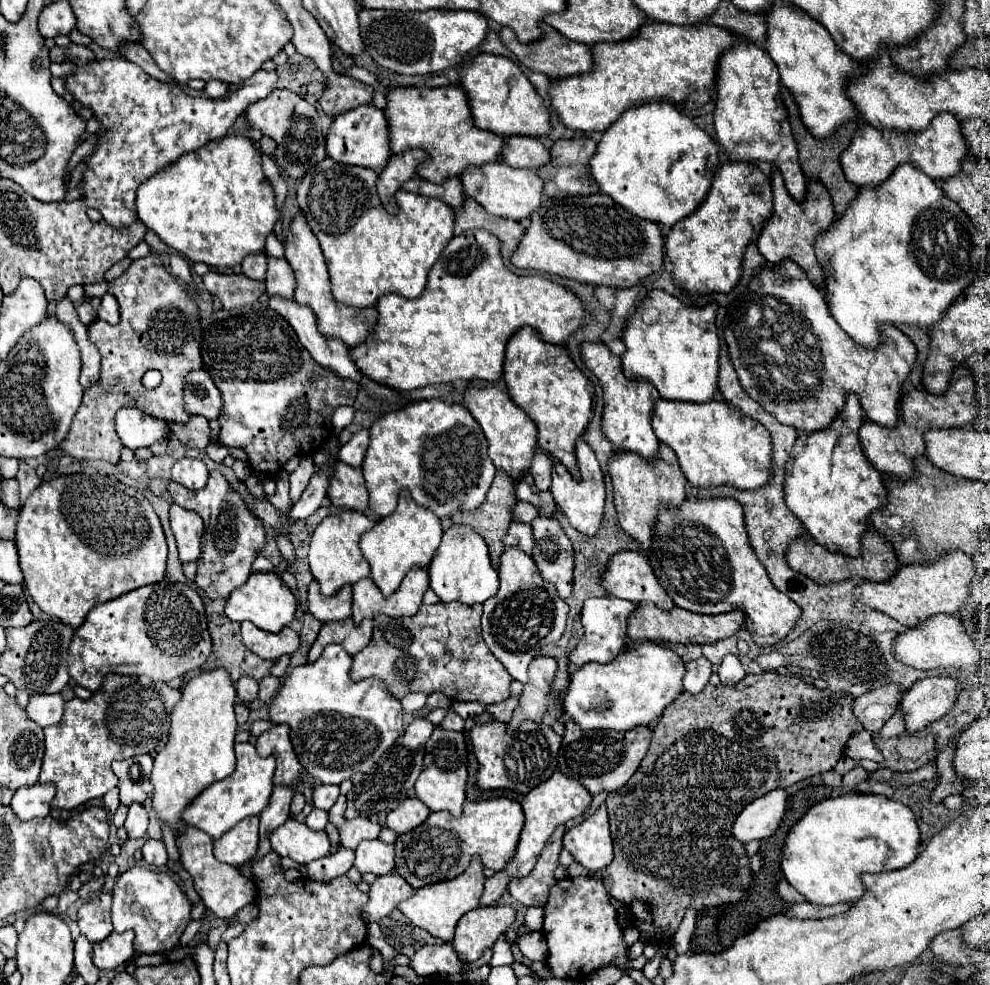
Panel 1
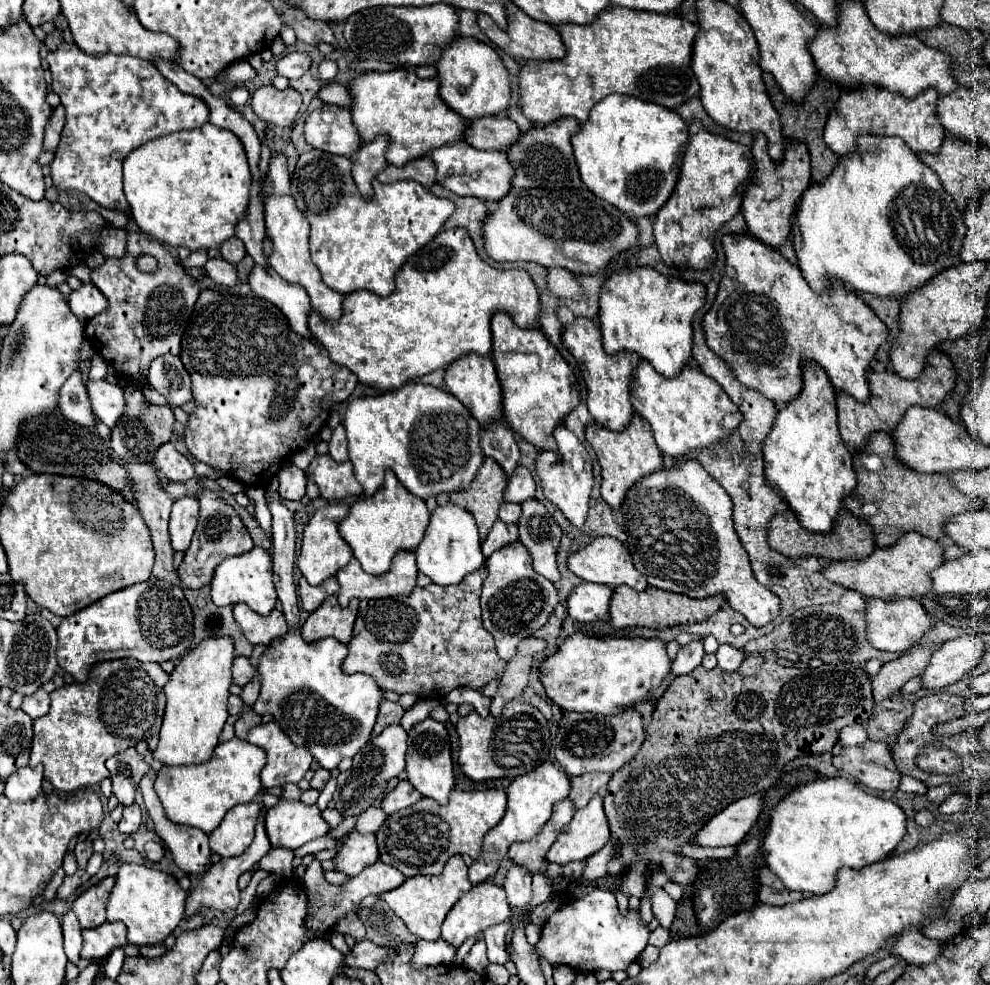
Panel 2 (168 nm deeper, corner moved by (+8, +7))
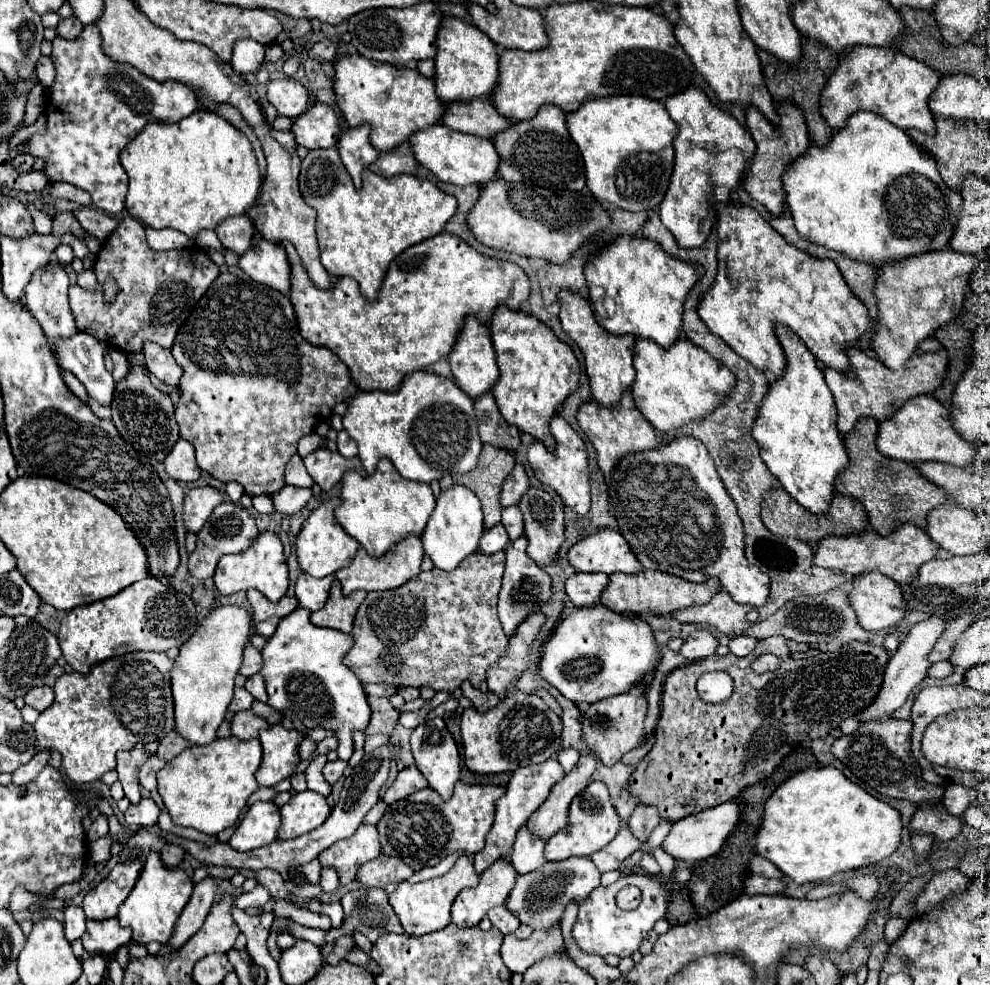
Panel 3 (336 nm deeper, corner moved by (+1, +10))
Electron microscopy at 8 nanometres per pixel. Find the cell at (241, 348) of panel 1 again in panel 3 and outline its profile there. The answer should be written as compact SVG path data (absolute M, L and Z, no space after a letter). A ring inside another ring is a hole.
M220 273L200 297L170 351L184 371L176 405L180 437L196 447L204 473L222 483L238 481L252 497L270 497L280 491L286 485L284 469L296 453L298 439L316 429L320 421L328 421L336 403L358 393L348 367L330 349L312 347L302 339L288 295L232 273Z

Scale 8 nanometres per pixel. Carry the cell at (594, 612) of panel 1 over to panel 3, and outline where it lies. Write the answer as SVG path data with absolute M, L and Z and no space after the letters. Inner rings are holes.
M574 573L566 581L566 595L576 607L596 605L606 585L608 585L606 573Z

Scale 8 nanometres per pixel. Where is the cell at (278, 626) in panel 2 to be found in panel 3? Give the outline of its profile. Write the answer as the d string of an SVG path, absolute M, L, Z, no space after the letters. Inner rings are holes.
M248 589L248 601L254 611L252 619L254 619L256 633L260 633L264 637L272 637L280 619L284 619L288 613L292 613L298 607L296 597L282 597L280 601L272 603L256 589Z

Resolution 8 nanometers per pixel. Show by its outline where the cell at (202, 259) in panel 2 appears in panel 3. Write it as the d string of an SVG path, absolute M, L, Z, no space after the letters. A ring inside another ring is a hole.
M236 215L236 219L224 219L224 223L216 227L216 235L226 249L242 255L252 243L252 221L246 215Z

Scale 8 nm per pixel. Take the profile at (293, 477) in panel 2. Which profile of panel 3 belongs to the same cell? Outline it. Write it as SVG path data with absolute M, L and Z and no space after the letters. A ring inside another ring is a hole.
M286 485L282 491L272 495L272 505L276 513L294 515L308 503L310 497L312 497L312 489L300 489L300 487Z

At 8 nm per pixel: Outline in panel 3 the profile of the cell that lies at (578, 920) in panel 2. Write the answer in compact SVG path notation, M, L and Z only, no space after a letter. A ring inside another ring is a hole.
M622 875L614 885L596 887L588 895L588 899L580 905L572 935L586 953L594 953L594 955L602 955L602 957L606 957L608 953L614 953L618 957L630 957L640 947L640 943L648 935L648 931L652 931L654 923L664 917L666 905L668 905L666 889L658 879L648 877L648 875ZM626 885L636 885L642 891L642 901L634 911L622 911L616 907L614 897Z

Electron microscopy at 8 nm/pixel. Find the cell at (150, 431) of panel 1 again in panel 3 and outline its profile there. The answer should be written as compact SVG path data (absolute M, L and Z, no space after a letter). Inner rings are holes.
M76 333L68 339L56 339L54 347L60 367L74 373L84 383L88 395L100 405L110 405L114 379L104 367L104 353L108 345L92 335Z

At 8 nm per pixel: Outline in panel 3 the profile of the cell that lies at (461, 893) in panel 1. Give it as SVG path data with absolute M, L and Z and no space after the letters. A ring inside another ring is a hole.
M468 855L458 857L458 861L452 865L452 869L436 879L420 881L420 883L400 883L398 889L390 895L390 905L396 911L400 925L408 935L426 935L432 931L440 931L450 923L450 907L456 899L456 895L466 887L476 887L480 875L474 871L472 859Z

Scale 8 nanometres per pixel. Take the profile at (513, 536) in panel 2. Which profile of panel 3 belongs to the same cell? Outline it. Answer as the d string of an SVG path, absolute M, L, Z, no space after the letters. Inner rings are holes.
M498 523L498 525L494 525L492 529L484 529L484 535L480 537L480 547L478 547L478 551L482 551L482 553L496 553L496 551L500 551L500 549L504 549L506 545L508 545L508 533L506 533L506 529L504 529L504 525L502 523Z

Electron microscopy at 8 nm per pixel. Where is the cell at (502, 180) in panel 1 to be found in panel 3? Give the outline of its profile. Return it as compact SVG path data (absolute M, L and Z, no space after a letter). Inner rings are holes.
M432 125L430 129L420 129L418 133L408 137L412 147L414 159L426 169L430 169L440 181L454 183L454 185L486 185L488 181L496 179L498 175L498 153L490 139L480 139L476 135L464 135L452 131L446 125Z

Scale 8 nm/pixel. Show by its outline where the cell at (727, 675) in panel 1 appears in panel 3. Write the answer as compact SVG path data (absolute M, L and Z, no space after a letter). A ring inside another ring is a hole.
M738 635L738 637L734 637L732 641L730 641L730 651L734 653L734 655L738 655L738 657L746 657L754 647L756 647L756 639L752 639L750 635Z

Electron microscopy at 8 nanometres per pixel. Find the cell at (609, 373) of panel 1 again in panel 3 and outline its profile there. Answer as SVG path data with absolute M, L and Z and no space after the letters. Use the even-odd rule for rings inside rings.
M562 289L558 293L558 305L560 305L562 329L574 339L574 343L584 353L584 365L586 365L586 373L590 379L592 397L598 403L614 405L620 399L620 395L634 381L634 367L632 367L634 339L632 339L632 335L620 335L620 339L616 339L616 335L608 335L608 331L604 331L604 327L600 327L596 323L590 303L584 297L580 297L568 289Z

